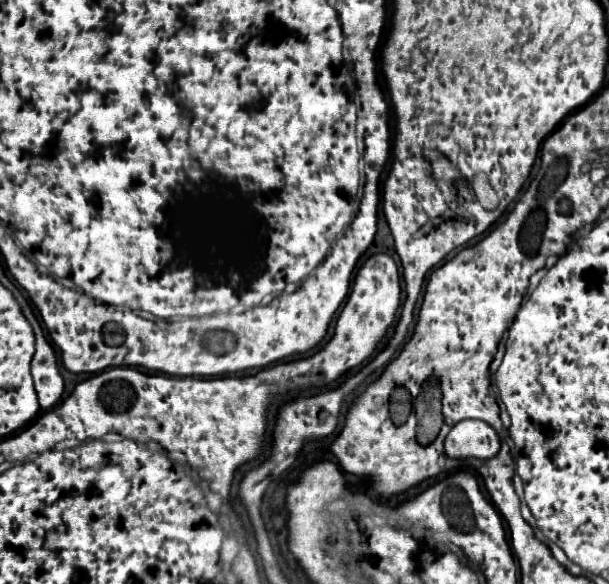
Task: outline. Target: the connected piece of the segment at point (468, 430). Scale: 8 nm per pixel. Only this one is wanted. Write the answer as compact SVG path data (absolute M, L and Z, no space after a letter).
M462 420L446 436L444 450L452 458L472 456L488 460L500 450L500 436L482 420Z

